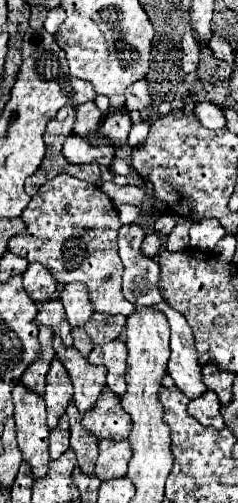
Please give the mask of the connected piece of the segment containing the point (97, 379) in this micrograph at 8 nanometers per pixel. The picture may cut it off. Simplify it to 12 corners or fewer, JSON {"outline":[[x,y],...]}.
{"outline":[[53,336],[75,388],[79,414],[95,406],[107,386],[105,368],[91,366],[73,346]]}

